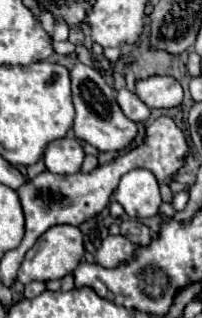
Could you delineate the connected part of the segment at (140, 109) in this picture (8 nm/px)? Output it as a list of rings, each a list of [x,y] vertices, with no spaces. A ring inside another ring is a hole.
[[[129,89],[117,91],[117,103],[119,103],[121,111],[125,113],[125,117],[135,121],[135,123],[145,121],[149,117],[149,107],[135,93],[131,93]]]

